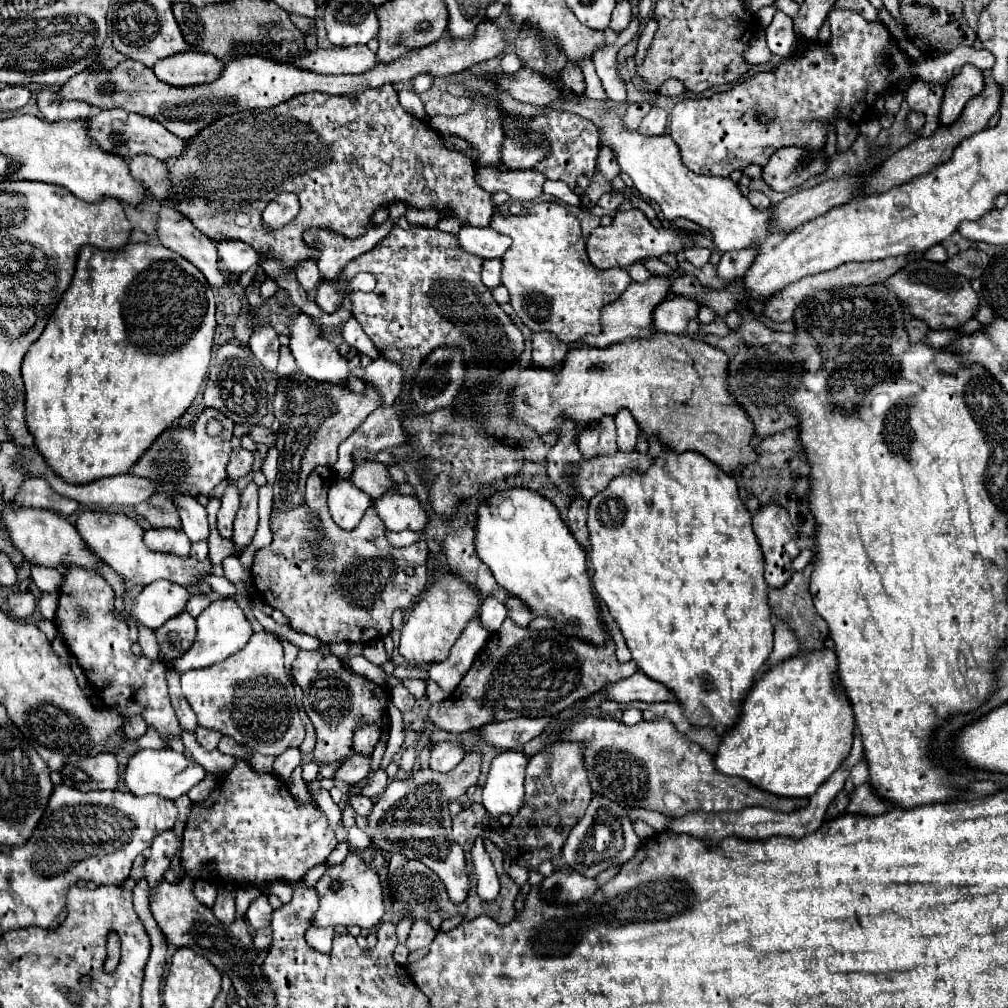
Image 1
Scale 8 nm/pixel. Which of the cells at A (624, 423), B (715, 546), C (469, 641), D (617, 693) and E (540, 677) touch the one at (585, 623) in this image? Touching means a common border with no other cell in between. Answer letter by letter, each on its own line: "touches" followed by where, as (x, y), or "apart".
A: apart
B: touches (592, 587)
C: apart
D: apart
E: touches (580, 637)

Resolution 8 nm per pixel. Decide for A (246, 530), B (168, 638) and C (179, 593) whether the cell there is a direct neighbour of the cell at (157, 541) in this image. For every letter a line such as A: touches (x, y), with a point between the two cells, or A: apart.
A: apart
B: apart
C: apart

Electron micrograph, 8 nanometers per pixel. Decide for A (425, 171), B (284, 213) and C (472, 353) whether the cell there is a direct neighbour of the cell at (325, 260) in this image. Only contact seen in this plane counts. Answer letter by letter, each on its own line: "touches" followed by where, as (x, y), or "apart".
A: touches (330, 230)
B: apart
C: touches (371, 246)

